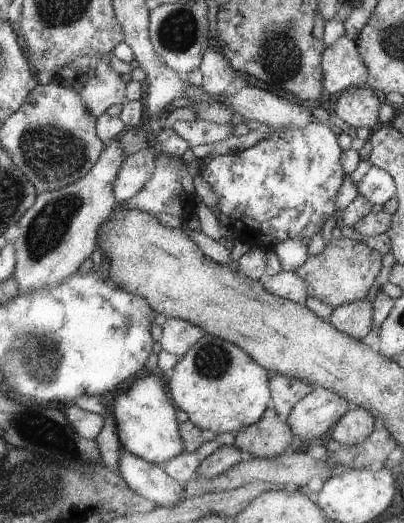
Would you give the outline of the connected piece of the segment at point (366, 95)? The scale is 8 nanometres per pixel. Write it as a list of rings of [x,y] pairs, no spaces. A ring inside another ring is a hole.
[[[350,88],[341,93],[335,102],[335,114],[346,125],[356,128],[367,128],[374,132],[378,120],[378,110],[382,100],[376,96],[372,88]]]

